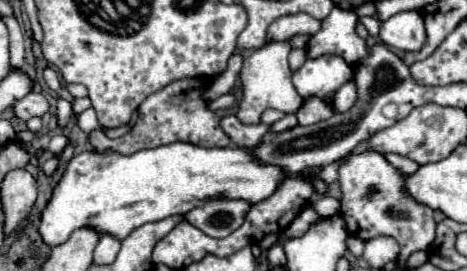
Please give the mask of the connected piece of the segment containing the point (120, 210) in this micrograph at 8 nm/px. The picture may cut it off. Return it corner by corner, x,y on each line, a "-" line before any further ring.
174,142
132,156
114,152
82,152
68,162
68,168
54,188
52,200
42,212
40,232
48,246
68,240
72,230
92,226
100,234
126,238
146,222
158,222
174,214
186,214
210,200
244,200
258,204
270,198
288,178
282,166
264,164
250,150
238,146
202,148

